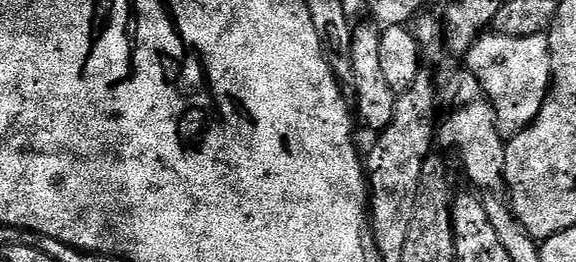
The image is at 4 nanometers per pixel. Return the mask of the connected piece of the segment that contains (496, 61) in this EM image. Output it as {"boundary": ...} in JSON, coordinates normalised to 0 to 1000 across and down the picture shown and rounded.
{"boundary":[[[948,134],[868,149],[858,168],[847,145],[826,153],[807,240],[814,271],[835,313],[839,355],[852,378],[863,450],[866,508],[875,527],[908,504],[932,450],[955,355],[960,317],[957,279],[957,160]]]}

